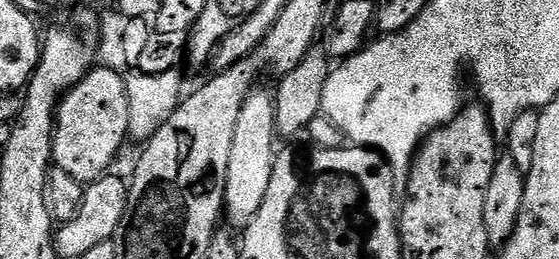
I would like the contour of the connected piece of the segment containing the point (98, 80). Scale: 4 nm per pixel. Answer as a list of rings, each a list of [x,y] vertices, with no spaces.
[[[94,67],[89,70],[77,85],[69,88],[68,93],[57,106],[57,116],[53,127],[53,160],[56,168],[67,171],[76,181],[88,183],[97,181],[110,172],[109,164],[117,157],[121,144],[129,137],[129,100],[125,90],[125,77],[115,70]]]

